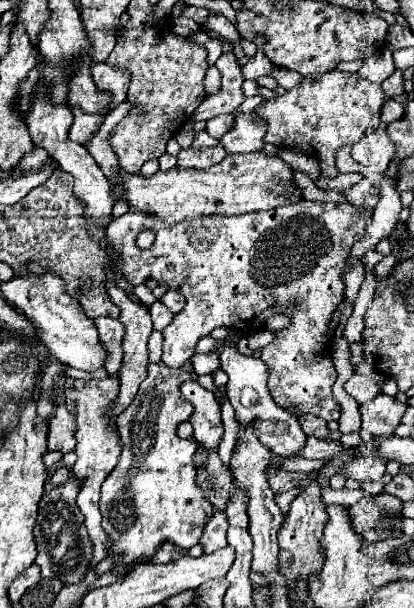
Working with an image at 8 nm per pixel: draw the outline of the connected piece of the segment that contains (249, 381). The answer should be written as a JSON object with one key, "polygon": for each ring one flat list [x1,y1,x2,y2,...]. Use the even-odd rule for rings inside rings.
{"polygon":[[204,336,198,346,196,352,208,352,208,350,220,350,220,368,228,374,228,384,226,384,226,396,236,412,236,418,244,424,244,426,252,426,256,436,260,438,260,442,268,448,272,448,272,452,276,452,282,458,294,458,300,456,300,448,304,448,304,440,306,434,302,432,298,420,294,416,290,416,284,408,280,408,274,400,272,394,268,392,268,368,260,358,254,356,242,356,236,346,226,346,220,344,218,340,214,340,212,336]]}

